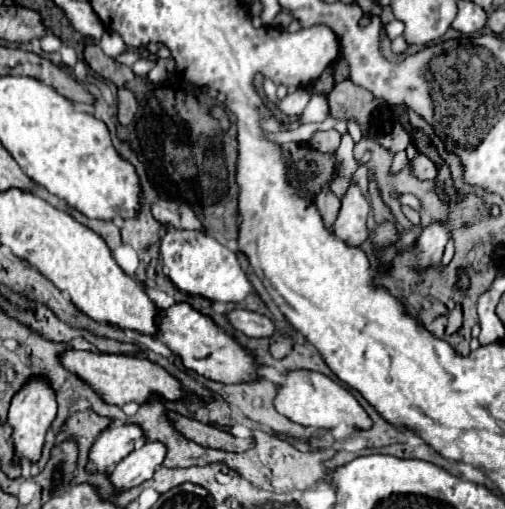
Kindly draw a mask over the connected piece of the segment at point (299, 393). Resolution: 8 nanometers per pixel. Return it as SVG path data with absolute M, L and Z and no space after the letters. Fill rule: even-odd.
M313 370L285 372L285 380L275 394L275 410L297 424L311 426L311 428L331 430L341 422L357 428L371 428L371 418L355 400L355 396L343 386L339 386L337 382L333 382L331 378L327 378L325 374L313 372Z

